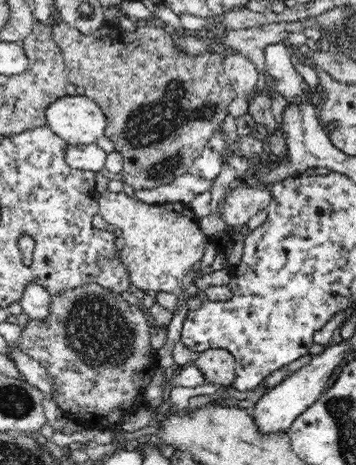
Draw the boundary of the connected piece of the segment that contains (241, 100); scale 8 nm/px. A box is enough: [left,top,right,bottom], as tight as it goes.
[223,51,262,119]

